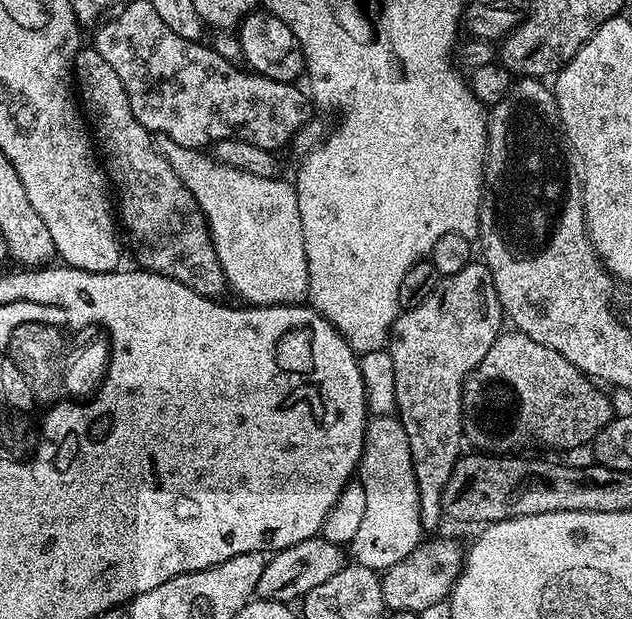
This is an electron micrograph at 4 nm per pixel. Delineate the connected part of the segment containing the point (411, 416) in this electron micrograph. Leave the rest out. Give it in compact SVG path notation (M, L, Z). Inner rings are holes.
M472 262L457 274L443 276L436 290L420 302L420 306L407 308L399 315L390 330L388 351L392 366L396 370L396 416L401 421L408 446L411 447L412 470L415 471L416 490L419 492L419 520L423 533L434 534L438 523L444 520L442 494L448 486L448 477L456 466L458 457L463 455L464 405L462 387L470 372L480 366L484 354L492 350L503 331L504 313L498 300L492 274L485 263Z

